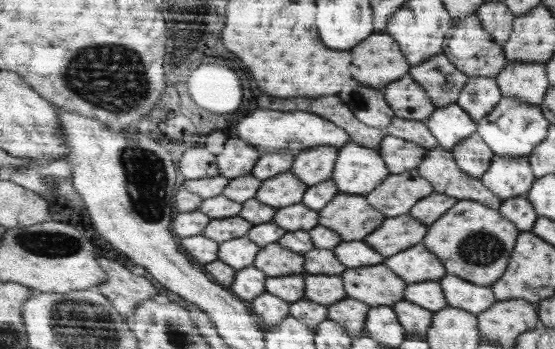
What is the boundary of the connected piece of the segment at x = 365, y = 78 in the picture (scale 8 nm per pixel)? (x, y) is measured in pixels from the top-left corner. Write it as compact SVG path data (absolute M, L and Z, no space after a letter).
M387 33L371 35L371 39L367 39L363 47L355 47L351 55L355 55L355 67L351 67L355 81L377 90L383 90L381 87L397 82L409 71L400 47Z

